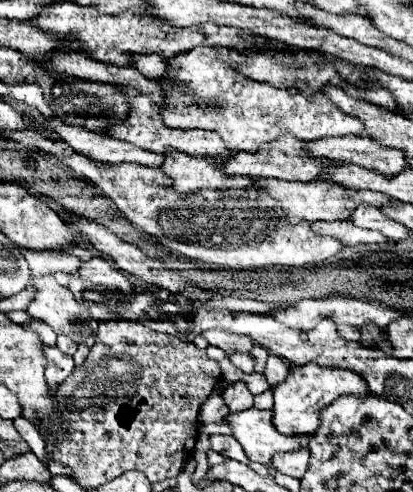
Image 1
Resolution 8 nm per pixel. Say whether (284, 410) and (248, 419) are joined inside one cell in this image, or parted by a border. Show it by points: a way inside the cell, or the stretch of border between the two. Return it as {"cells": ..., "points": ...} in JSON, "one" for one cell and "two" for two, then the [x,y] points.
{"cells":"two","points":[[272,410],[274,412],[274,416],[272,417],[272,423],[275,424],[275,428],[277,428],[277,430],[279,430],[281,434],[310,435]]}

